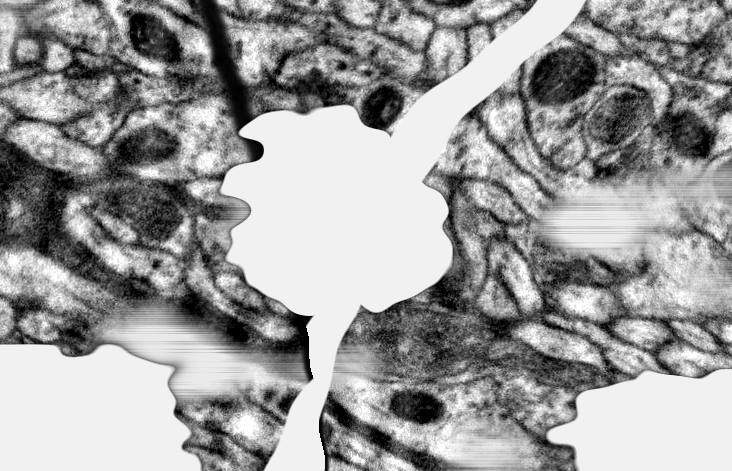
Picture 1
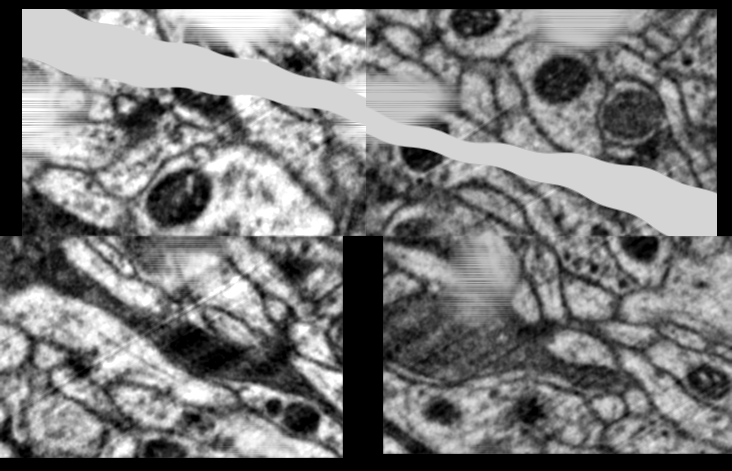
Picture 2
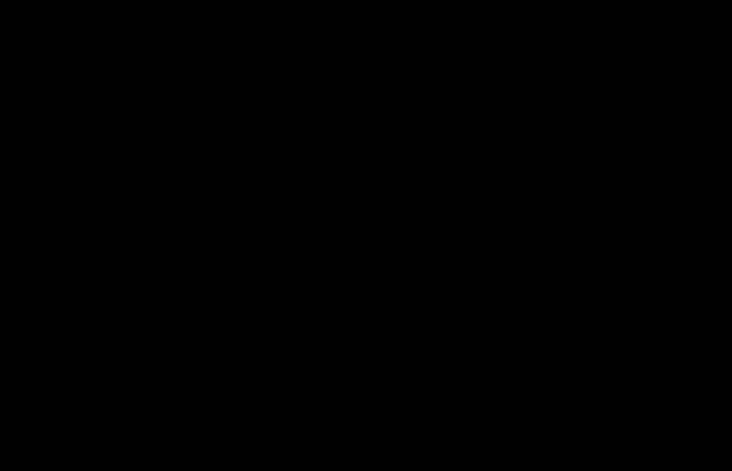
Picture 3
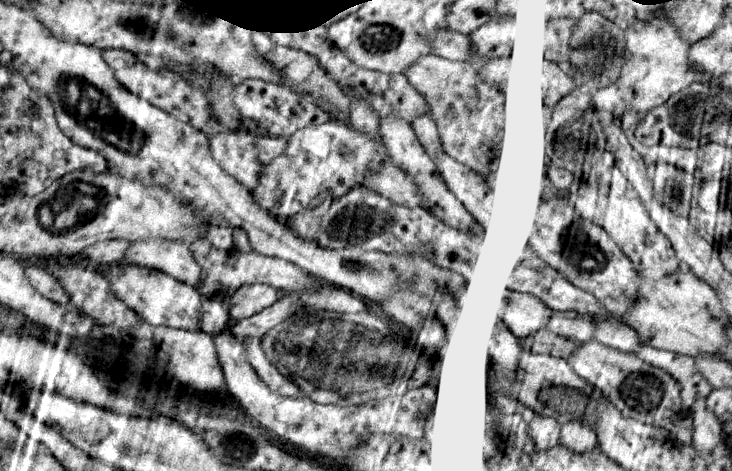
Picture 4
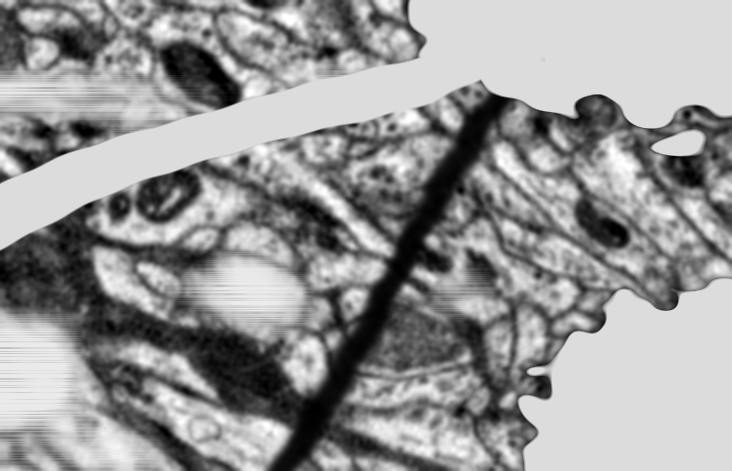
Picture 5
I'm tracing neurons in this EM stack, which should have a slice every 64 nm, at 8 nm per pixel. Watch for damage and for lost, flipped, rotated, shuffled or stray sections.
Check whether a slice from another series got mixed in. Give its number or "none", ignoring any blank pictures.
none

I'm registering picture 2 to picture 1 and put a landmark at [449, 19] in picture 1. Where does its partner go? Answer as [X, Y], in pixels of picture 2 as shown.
[475, 49]

